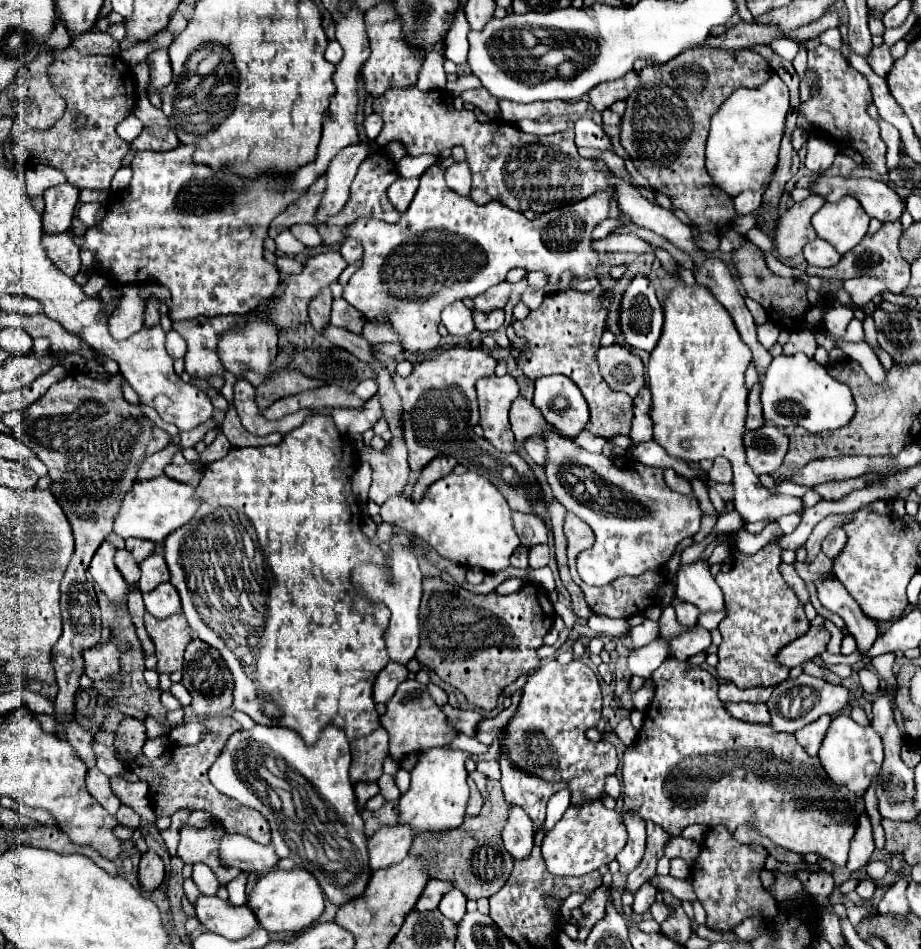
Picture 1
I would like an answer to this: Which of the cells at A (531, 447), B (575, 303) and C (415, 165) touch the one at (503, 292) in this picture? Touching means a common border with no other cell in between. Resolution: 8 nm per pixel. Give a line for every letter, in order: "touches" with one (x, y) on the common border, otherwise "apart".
A: apart
B: apart
C: apart

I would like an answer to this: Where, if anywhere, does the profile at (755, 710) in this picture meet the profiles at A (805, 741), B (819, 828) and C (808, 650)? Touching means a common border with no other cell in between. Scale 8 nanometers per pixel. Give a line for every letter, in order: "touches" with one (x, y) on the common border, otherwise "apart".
A: apart
B: touches (742, 719)
C: apart

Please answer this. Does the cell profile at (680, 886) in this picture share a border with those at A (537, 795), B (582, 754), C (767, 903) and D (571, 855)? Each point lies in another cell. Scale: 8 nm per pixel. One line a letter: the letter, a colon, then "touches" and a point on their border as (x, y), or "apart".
A: apart
B: apart
C: touches (693, 890)
D: apart

